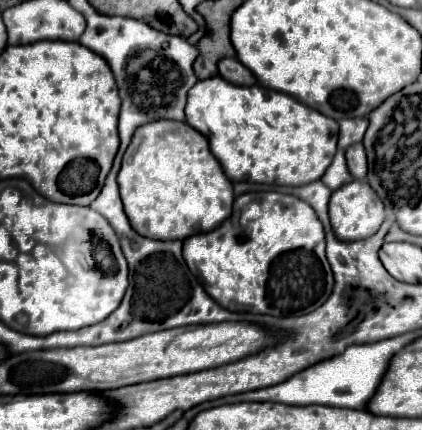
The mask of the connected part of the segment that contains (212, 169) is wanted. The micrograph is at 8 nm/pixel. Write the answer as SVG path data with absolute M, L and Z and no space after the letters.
M148 122L136 130L132 144L128 146L122 158L122 168L118 172L118 186L124 212L132 228L144 238L186 240L194 234L214 230L232 214L234 204L232 182L226 178L220 162L210 154L206 138L202 138L202 134L198 134L188 124L180 122Z

